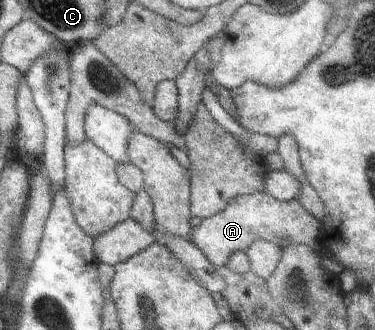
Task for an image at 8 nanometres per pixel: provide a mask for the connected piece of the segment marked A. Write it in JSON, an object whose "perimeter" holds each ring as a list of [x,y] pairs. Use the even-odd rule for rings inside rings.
{"perimeter":[[[262,191],[236,196],[222,212],[202,219],[201,224],[192,232],[192,240],[214,266],[223,267],[227,266],[234,252],[246,252],[248,246],[256,240],[271,242],[282,250],[292,244],[301,244],[322,254],[325,248],[318,242],[321,229],[320,220],[304,209],[297,199],[280,201]]]}

